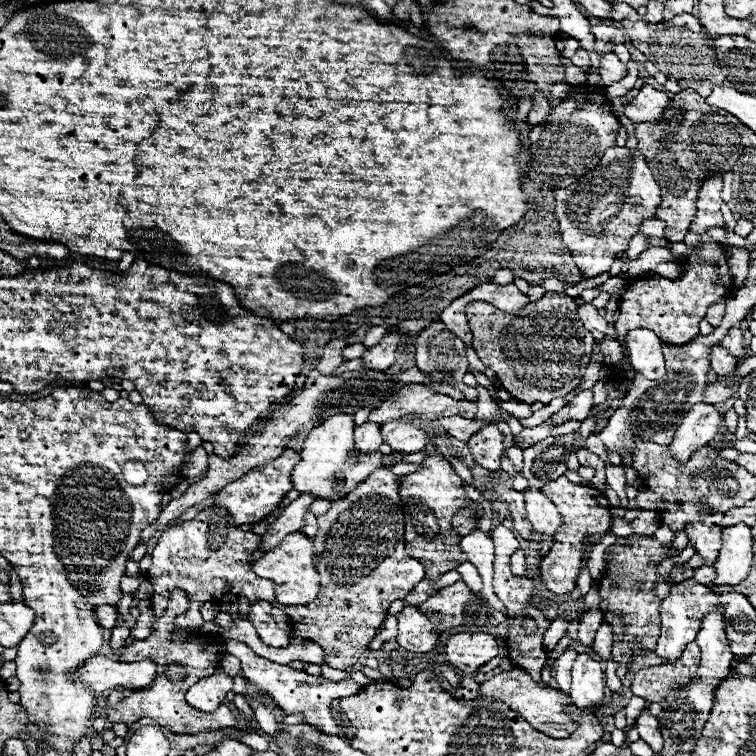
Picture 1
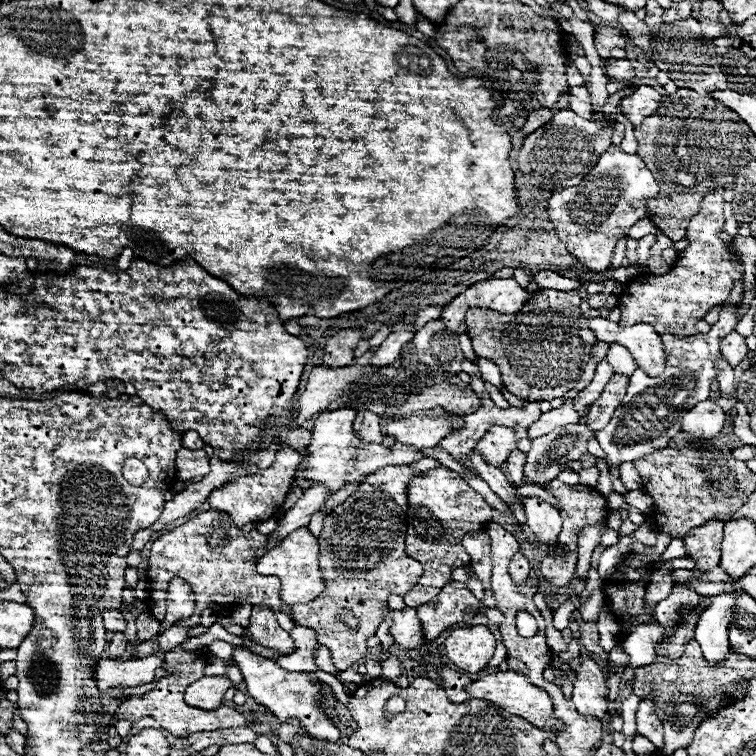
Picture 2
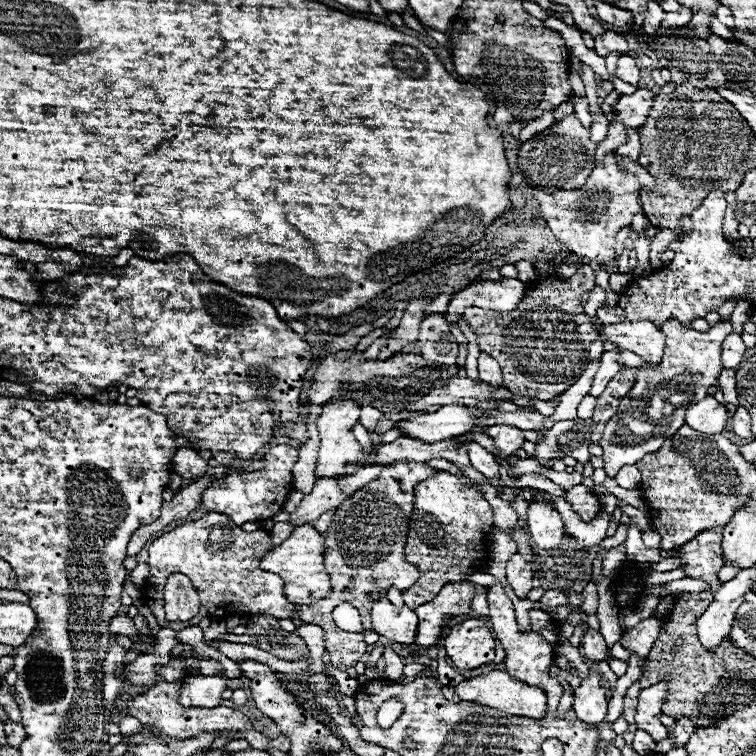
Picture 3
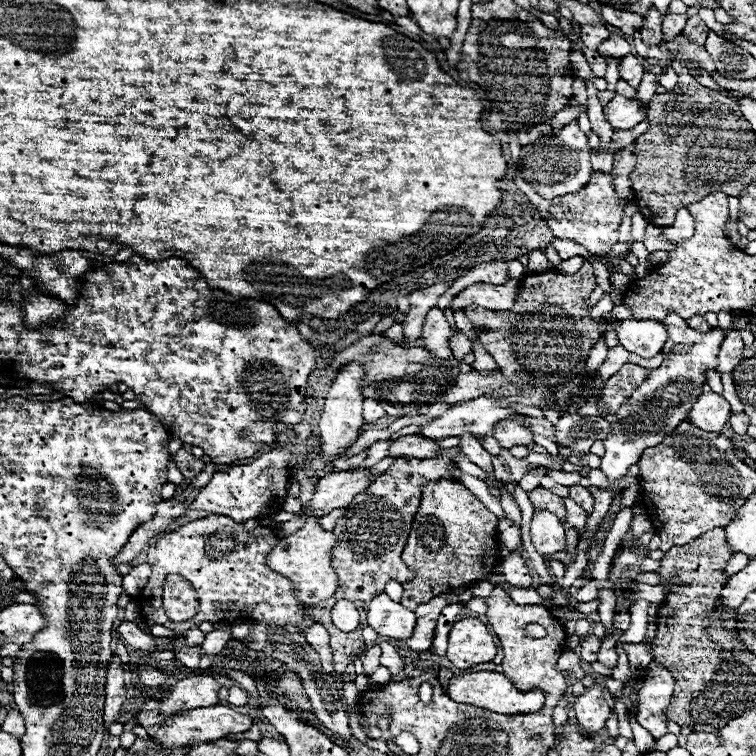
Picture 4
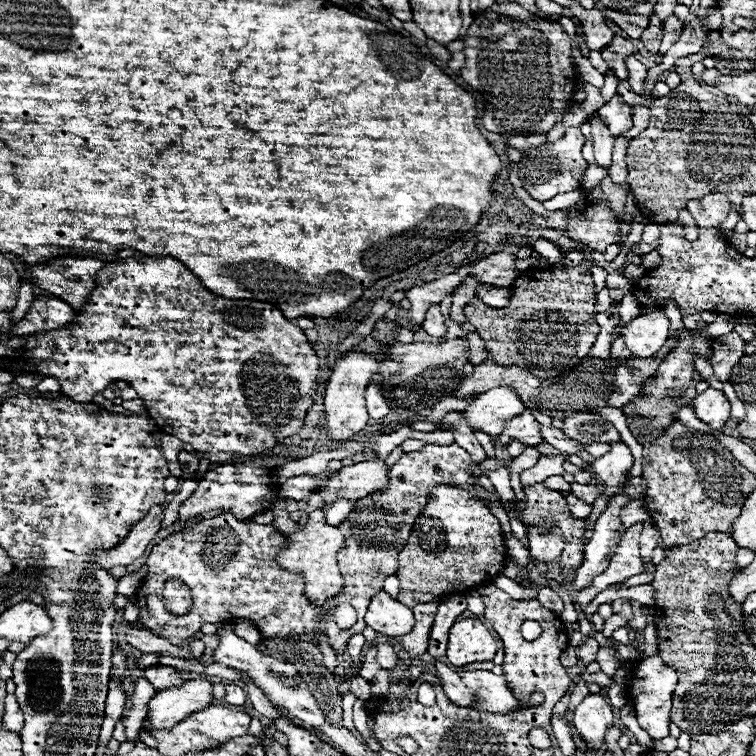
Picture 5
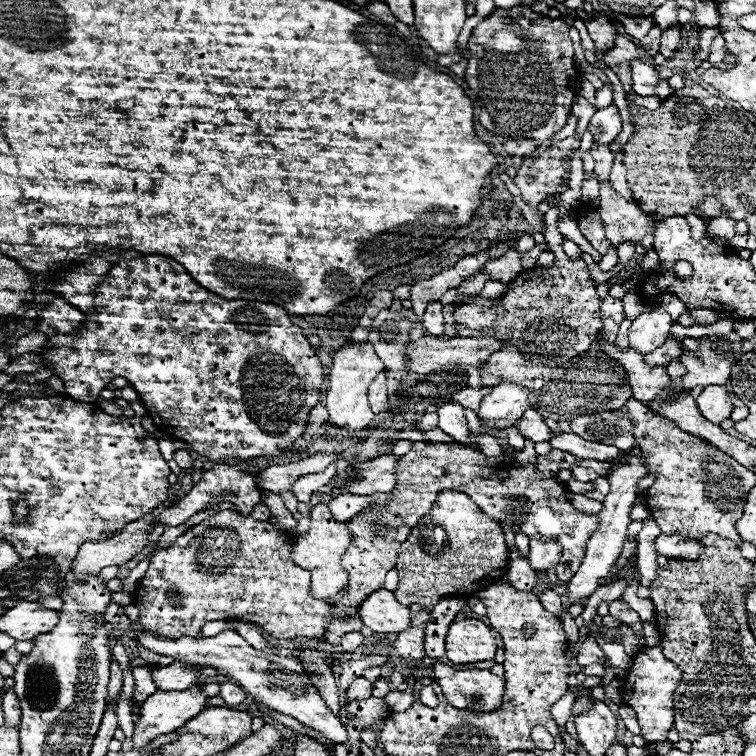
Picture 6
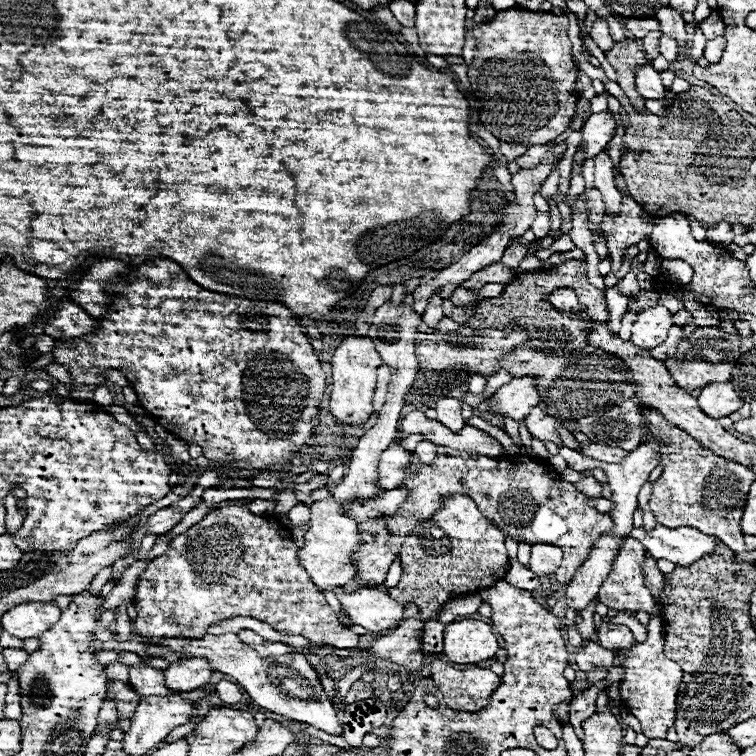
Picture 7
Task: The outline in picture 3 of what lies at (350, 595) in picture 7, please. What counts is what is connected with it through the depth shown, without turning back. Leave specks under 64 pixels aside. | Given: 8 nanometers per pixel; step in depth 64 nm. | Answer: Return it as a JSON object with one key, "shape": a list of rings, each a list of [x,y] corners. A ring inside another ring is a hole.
{"shape":[[[380,598],[372,606],[370,620],[372,620],[372,628],[380,636],[386,636],[390,642],[412,644],[418,618],[414,610],[410,610],[408,606],[396,608],[388,598]]]}

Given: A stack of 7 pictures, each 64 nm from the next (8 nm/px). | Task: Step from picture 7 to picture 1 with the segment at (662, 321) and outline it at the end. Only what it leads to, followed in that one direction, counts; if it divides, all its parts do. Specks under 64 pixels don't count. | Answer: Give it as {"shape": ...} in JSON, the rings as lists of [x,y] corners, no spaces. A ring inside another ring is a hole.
{"shape":[[[582,304],[582,306],[578,308],[578,316],[580,316],[584,328],[586,328],[588,332],[592,332],[592,336],[594,336],[596,340],[602,340],[602,338],[604,338],[604,332],[614,332],[614,324],[608,324],[608,322],[598,314],[598,310],[596,310],[592,304]],[[634,328],[624,336],[628,358],[636,372],[644,374],[648,380],[658,380],[664,376],[664,356],[662,340],[648,328]]]}

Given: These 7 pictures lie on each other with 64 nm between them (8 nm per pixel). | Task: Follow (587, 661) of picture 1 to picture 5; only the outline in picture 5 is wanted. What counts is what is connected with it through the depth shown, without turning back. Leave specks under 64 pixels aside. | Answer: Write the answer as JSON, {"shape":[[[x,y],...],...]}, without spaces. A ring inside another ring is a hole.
{"shape":[[[588,694],[576,706],[574,726],[592,752],[604,746],[604,736],[610,724],[614,724],[614,714],[610,704],[604,702],[602,694]]]}

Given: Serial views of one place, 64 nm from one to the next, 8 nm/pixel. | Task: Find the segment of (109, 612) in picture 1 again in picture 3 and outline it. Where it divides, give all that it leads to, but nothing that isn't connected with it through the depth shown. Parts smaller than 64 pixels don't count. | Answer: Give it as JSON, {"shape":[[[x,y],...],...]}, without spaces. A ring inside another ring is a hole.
{"shape":[[[116,616],[112,622],[110,622],[110,630],[112,634],[122,634],[122,636],[128,636],[132,640],[132,644],[144,644],[144,638],[138,634],[134,622],[128,618],[128,616]]]}

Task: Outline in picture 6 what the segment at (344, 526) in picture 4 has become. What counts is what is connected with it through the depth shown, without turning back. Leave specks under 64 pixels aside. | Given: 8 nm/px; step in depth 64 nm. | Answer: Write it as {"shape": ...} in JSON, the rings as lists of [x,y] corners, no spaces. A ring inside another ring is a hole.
{"shape":[[[430,444],[422,454],[410,450],[402,456],[396,474],[396,488],[392,490],[394,500],[386,508],[372,508],[364,514],[358,514],[348,522],[352,528],[352,546],[342,558],[342,566],[350,574],[350,582],[346,586],[346,594],[342,594],[336,600],[336,606],[348,606],[346,612],[352,616],[348,620],[334,618],[328,626],[326,640],[330,644],[338,644],[340,638],[346,632],[358,632],[362,628],[356,604],[368,596],[368,592],[374,592],[376,588],[382,588],[384,576],[388,570],[396,566],[396,556],[400,550],[400,544],[408,538],[410,530],[420,522],[422,516],[426,516],[432,510],[432,504],[436,502],[436,496],[444,492],[446,488],[460,488],[460,492],[468,494],[488,516],[492,516],[500,524],[508,524],[512,532],[522,532],[528,538],[538,540],[558,540],[564,548],[562,560],[556,566],[556,576],[560,582],[568,582],[574,572],[580,568],[586,542],[594,534],[594,530],[600,526],[600,518],[596,514],[584,514],[578,512],[572,504],[572,492],[566,484],[552,478],[538,478],[538,470],[534,464],[526,464],[524,468],[514,466],[500,466],[488,474],[488,478],[482,478],[486,456],[480,451],[460,444]]]}

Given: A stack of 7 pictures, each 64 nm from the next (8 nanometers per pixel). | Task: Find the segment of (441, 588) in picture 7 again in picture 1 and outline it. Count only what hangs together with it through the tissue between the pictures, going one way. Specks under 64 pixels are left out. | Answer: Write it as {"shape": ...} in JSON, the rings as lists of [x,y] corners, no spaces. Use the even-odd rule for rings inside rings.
{"shape":[[[430,444],[426,448],[428,458],[422,462],[422,470],[412,472],[404,476],[400,482],[400,498],[404,500],[404,524],[406,524],[406,552],[408,556],[420,560],[420,564],[426,570],[426,578],[414,586],[414,590],[404,598],[406,604],[420,606],[424,600],[428,600],[438,588],[434,586],[436,580],[446,574],[448,570],[458,568],[462,562],[466,562],[466,554],[460,550],[460,534],[456,534],[452,526],[452,518],[460,508],[466,504],[474,506],[476,520],[484,516],[484,508],[478,502],[472,502],[466,496],[466,488],[460,480],[460,476],[454,472],[448,460],[444,460],[442,452]]]}

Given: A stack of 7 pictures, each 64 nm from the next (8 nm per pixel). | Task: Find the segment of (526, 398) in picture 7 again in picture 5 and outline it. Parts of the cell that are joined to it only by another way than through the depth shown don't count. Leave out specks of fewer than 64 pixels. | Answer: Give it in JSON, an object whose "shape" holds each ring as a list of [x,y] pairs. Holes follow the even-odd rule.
{"shape":[[[498,386],[478,396],[466,410],[464,416],[472,428],[480,428],[490,436],[498,436],[504,424],[524,412],[526,406],[514,388]]]}

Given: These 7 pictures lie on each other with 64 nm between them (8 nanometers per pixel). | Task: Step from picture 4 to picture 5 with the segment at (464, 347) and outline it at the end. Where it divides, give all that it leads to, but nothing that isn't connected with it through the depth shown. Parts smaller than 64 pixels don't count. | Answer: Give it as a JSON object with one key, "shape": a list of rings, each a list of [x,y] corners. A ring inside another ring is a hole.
{"shape":[[[449,317],[446,319],[447,324],[447,333],[446,339],[453,340],[456,338],[466,338],[466,331],[464,331],[460,325],[458,325],[455,321],[450,319]]]}

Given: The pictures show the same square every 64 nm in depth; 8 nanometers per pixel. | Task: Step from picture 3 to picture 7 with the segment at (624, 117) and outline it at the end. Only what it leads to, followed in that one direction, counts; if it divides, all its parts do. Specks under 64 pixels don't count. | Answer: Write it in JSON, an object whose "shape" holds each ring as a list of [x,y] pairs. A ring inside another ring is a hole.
{"shape":[[[608,110],[590,116],[582,126],[582,146],[580,146],[582,158],[592,160],[596,154],[600,154],[608,144],[608,140],[612,138],[614,128],[616,122]]]}

